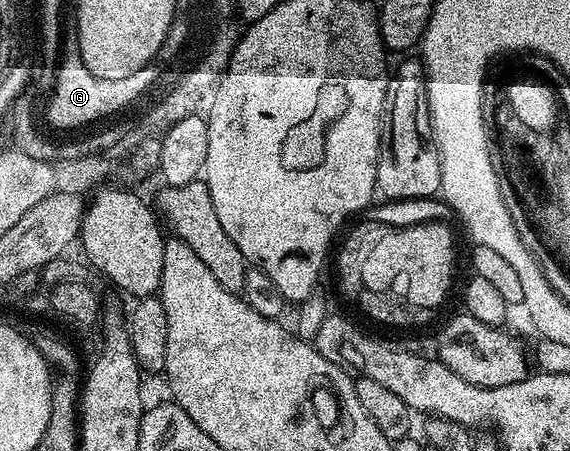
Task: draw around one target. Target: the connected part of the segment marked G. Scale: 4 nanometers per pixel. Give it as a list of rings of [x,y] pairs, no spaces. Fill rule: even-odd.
[[[70,28],[61,35],[60,57],[57,59],[58,93],[52,93],[54,102],[46,102],[44,110],[46,118],[58,130],[74,130],[77,126],[86,126],[89,122],[98,122],[109,114],[125,108],[134,102],[158,78],[157,65],[151,64],[132,72],[132,76],[124,76],[124,80],[104,80],[96,76],[84,64],[80,56],[77,29]]]

